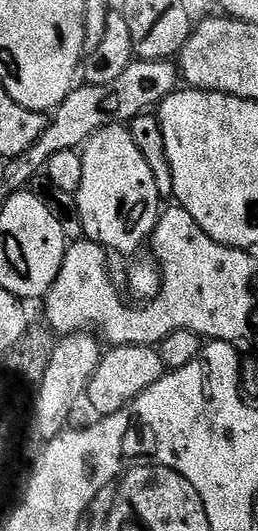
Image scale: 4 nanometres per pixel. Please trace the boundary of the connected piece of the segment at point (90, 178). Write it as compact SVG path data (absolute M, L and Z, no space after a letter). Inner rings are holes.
M123 124L101 128L81 153L81 188L74 195L84 235L108 252L144 249L159 223L161 199L153 168L145 164L130 129Z

